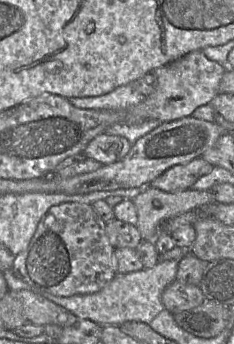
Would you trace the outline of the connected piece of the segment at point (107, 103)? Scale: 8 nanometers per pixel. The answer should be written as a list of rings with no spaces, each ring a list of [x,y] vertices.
[[[130,83],[100,96],[68,98],[70,103],[77,108],[114,111],[133,107],[144,99],[145,96],[137,92]]]

